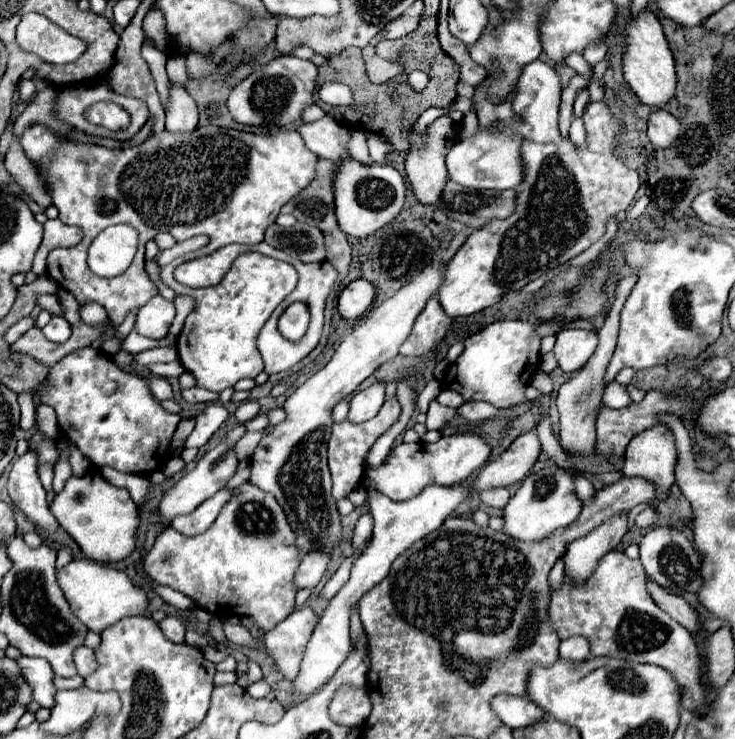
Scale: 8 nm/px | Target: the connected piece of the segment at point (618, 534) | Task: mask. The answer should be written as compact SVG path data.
M616 513L602 521L588 535L572 541L564 553L566 573L572 577L574 585L582 585L590 573L594 573L600 557L620 543L628 531L628 513Z

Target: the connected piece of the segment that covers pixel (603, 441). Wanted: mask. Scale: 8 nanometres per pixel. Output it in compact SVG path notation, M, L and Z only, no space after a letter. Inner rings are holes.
M648 391L646 397L640 403L632 403L624 409L608 409L602 407L598 421L596 421L596 431L598 431L598 439L596 439L596 451L604 453L604 455L624 455L626 445L630 443L630 439L638 433L642 433L644 429L656 425L656 413L664 411L664 413L674 413L678 417L688 415L692 409L692 403L688 403L686 399L680 401L680 397L674 395L662 395L660 391Z

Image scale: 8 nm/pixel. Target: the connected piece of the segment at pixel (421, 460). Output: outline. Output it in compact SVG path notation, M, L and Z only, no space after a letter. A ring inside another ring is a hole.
M474 433L440 437L436 443L402 443L390 451L380 467L366 469L362 485L390 497L392 501L404 501L420 493L426 485L458 485L466 481L488 461L488 457L490 445Z

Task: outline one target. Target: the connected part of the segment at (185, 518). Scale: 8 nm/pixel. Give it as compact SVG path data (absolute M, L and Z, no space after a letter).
M222 489L218 491L214 497L206 499L204 503L200 503L192 513L186 515L178 515L172 521L172 527L184 535L196 535L202 533L204 529L208 529L208 525L212 525L212 521L218 517L218 511L228 503L228 499L232 497L230 489Z

